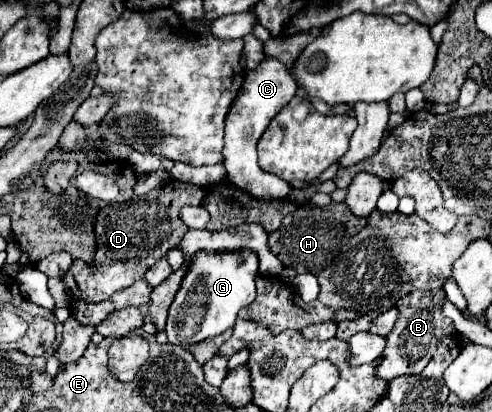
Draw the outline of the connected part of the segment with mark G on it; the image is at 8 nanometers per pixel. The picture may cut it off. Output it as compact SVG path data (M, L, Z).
M234 249L234 251L196 251L190 257L190 263L186 267L186 275L182 279L182 285L168 309L168 321L166 321L166 335L172 345L188 347L192 343L204 341L208 337L216 337L228 329L232 329L236 315L242 307L250 305L256 297L256 277L260 275L258 269L258 255L252 249Z

